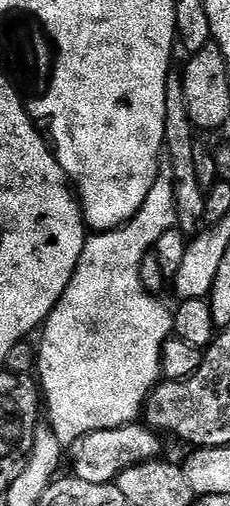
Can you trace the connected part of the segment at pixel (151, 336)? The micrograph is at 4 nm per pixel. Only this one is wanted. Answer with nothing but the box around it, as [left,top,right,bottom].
[35,158,176,446]

